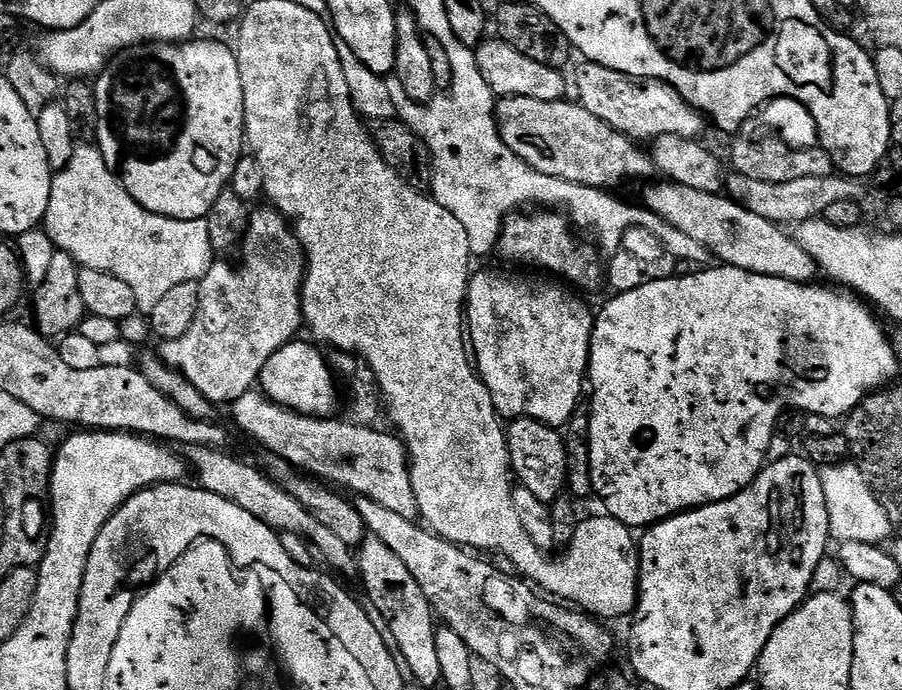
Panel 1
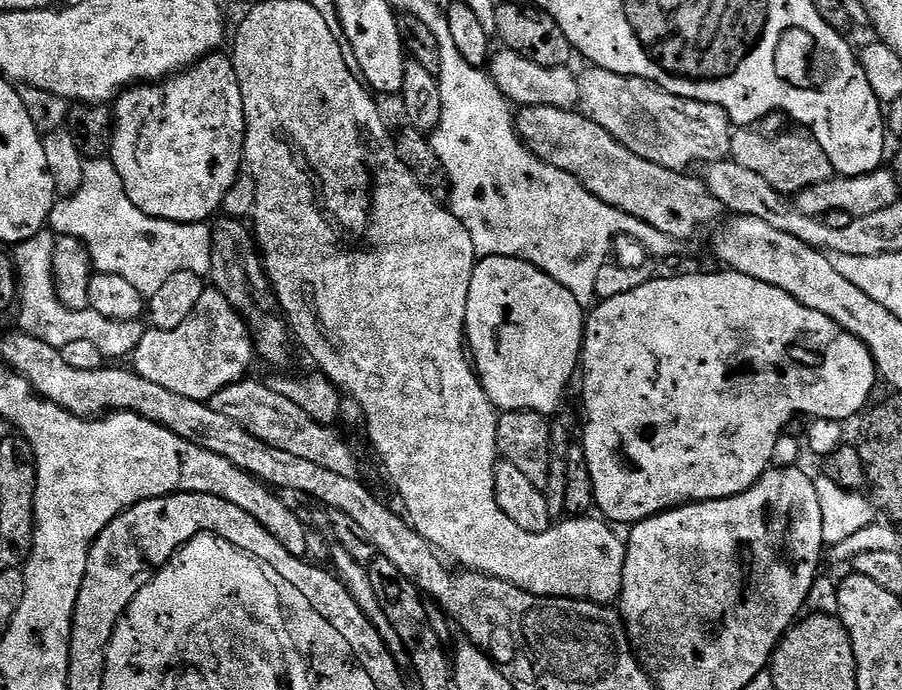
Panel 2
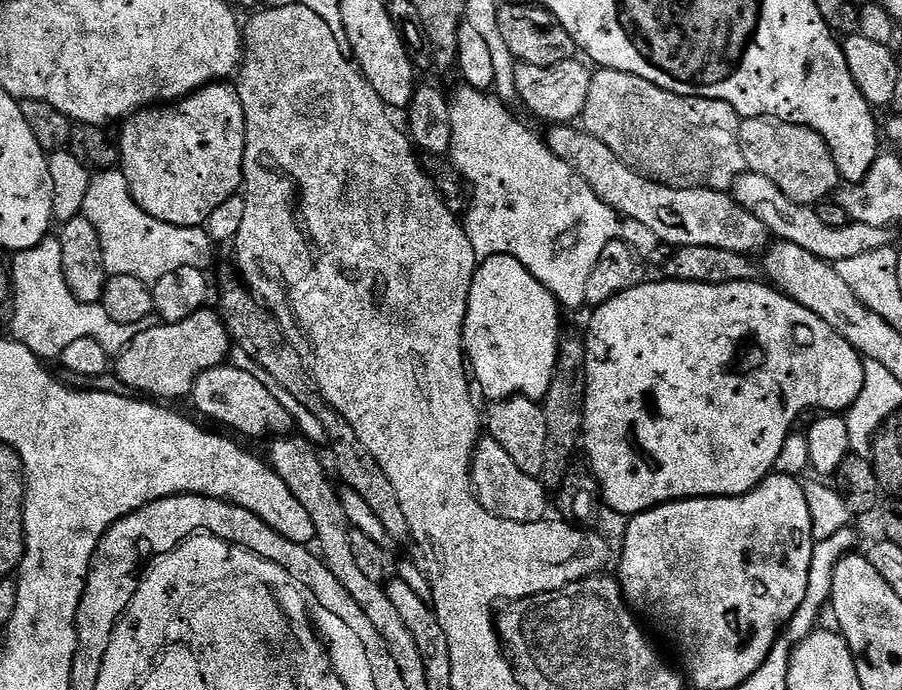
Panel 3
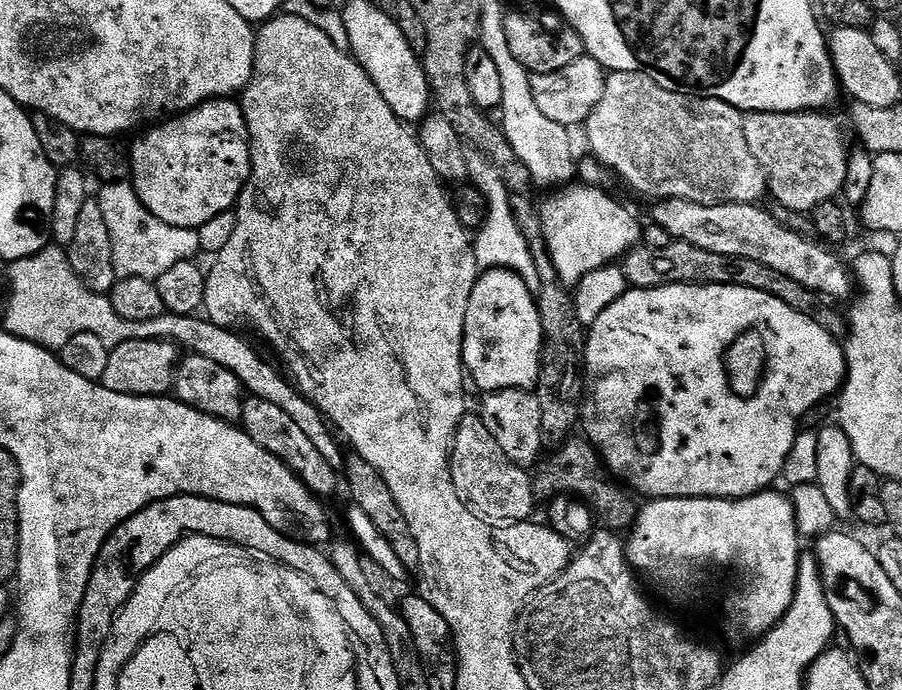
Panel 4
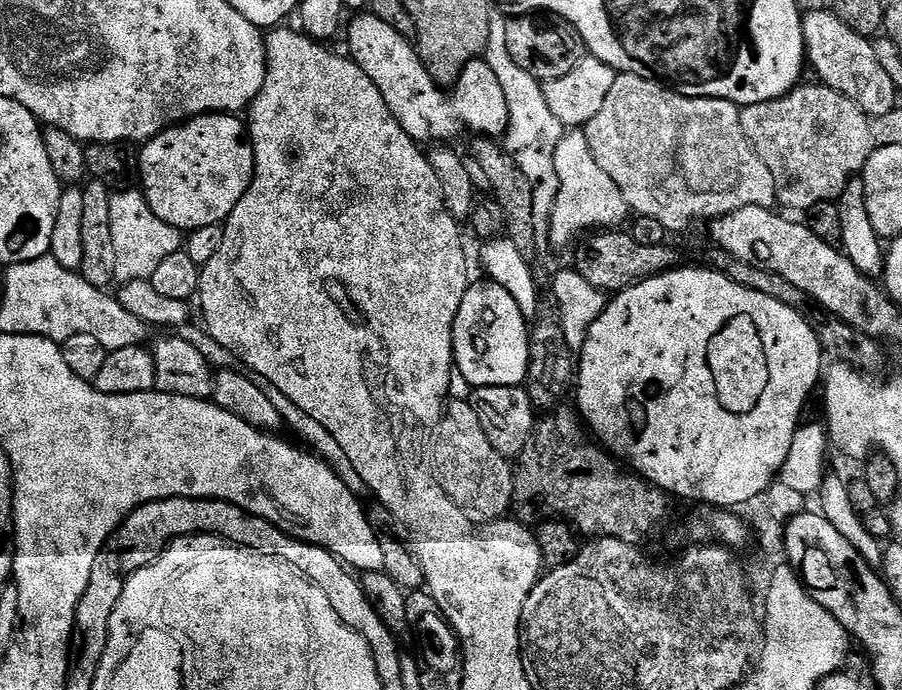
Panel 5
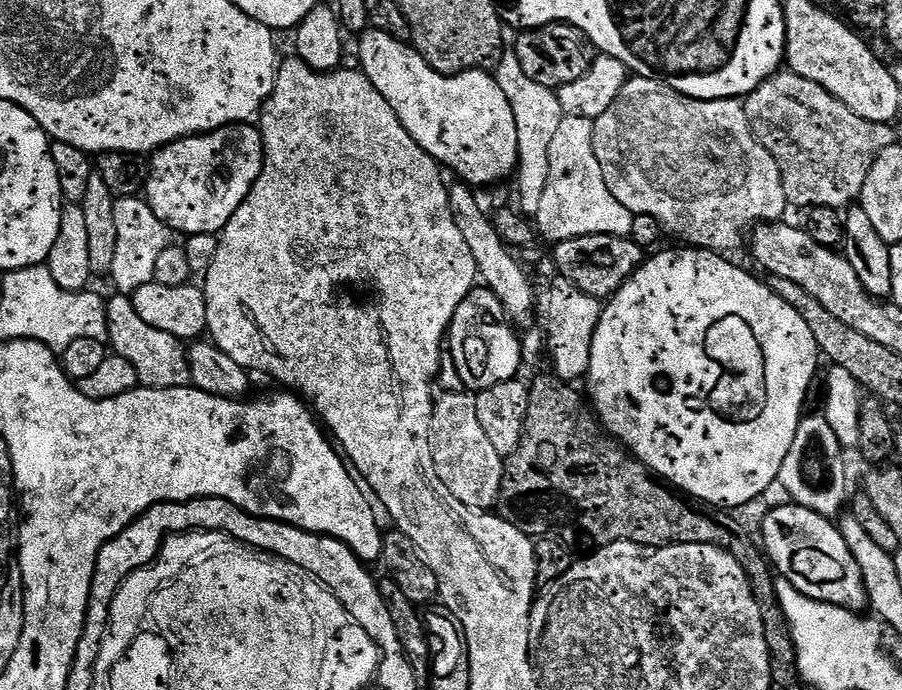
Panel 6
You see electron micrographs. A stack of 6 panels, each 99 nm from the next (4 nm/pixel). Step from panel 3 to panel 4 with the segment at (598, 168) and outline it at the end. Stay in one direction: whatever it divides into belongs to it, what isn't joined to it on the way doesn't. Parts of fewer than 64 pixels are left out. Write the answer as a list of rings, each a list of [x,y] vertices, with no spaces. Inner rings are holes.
[[[662,200],[653,207],[656,209],[652,216],[656,219],[657,226],[668,235],[665,237],[702,246],[702,250],[714,250],[714,254],[762,262],[762,266],[770,266],[770,270],[778,270],[778,274],[794,278],[794,282],[806,286],[829,301],[847,301],[854,292],[854,276],[849,265],[847,268],[832,253],[835,251],[829,250],[815,239],[807,240],[810,239],[807,235],[796,232],[786,223],[780,223],[772,212],[770,214],[760,207],[764,206],[759,203],[695,204],[689,200]]]

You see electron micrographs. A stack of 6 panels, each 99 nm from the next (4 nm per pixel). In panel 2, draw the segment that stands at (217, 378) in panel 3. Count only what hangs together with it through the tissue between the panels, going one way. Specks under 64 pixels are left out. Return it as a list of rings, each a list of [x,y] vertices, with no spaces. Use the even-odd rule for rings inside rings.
[[[245,378],[218,390],[208,403],[212,410],[238,422],[242,430],[250,430],[254,438],[266,442],[266,446],[274,446],[274,450],[286,450],[286,454],[295,454],[298,458],[306,458],[306,462],[314,462],[317,466],[326,466],[326,470],[334,470],[334,474],[356,476],[356,456],[348,449],[344,436],[332,426],[319,424],[302,406],[294,406],[290,398],[283,394],[274,394],[263,379]]]

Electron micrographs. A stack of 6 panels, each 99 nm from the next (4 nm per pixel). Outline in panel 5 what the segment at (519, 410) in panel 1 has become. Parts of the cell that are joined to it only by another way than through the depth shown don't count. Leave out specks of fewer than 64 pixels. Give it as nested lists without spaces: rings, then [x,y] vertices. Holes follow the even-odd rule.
[[[499,282],[488,284],[469,283],[466,294],[462,298],[462,306],[458,306],[458,318],[454,318],[452,327],[452,355],[454,368],[466,383],[473,389],[506,386],[514,388],[523,385],[528,378],[528,359],[530,358],[529,321],[524,321],[524,312],[520,304],[511,296],[509,289]]]

